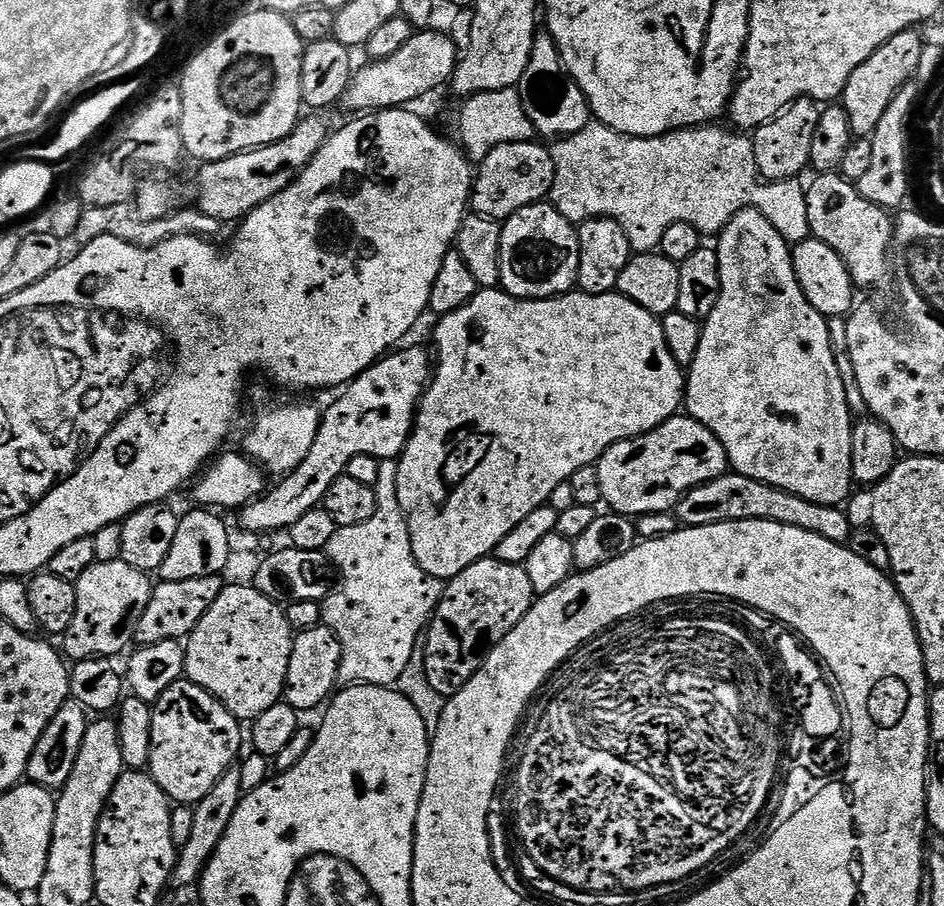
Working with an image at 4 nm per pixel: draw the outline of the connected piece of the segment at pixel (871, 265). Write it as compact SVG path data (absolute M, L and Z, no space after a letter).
M820 174L815 178L817 180L806 188L811 235L839 254L850 270L852 283L861 289L872 288L887 276L889 279L893 217L874 202L862 198L853 181L839 174Z

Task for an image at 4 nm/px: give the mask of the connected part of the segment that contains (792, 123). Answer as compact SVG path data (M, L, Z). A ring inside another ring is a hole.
M795 100L773 120L768 120L751 133L756 171L763 179L795 180L804 167L807 169L811 165L810 146L814 142L814 130L818 130L821 111L821 105L815 100Z

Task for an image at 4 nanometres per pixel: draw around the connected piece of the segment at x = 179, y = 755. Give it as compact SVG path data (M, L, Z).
M181 678L152 705L152 745L147 771L169 801L180 806L194 806L206 798L222 774L237 763L241 755L240 743L246 740L240 728L241 721L230 714L218 698L202 690L193 680Z

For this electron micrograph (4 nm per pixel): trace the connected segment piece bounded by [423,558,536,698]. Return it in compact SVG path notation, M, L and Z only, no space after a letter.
M485 558L466 566L462 574L458 574L444 586L444 597L440 600L436 611L426 629L426 639L423 641L424 657L426 658L426 678L430 678L430 686L438 690L445 698L452 696L466 682L470 682L479 673L484 660L522 622L522 618L529 612L534 603L536 591L530 586L530 578L526 570L519 564L502 562L495 558Z

